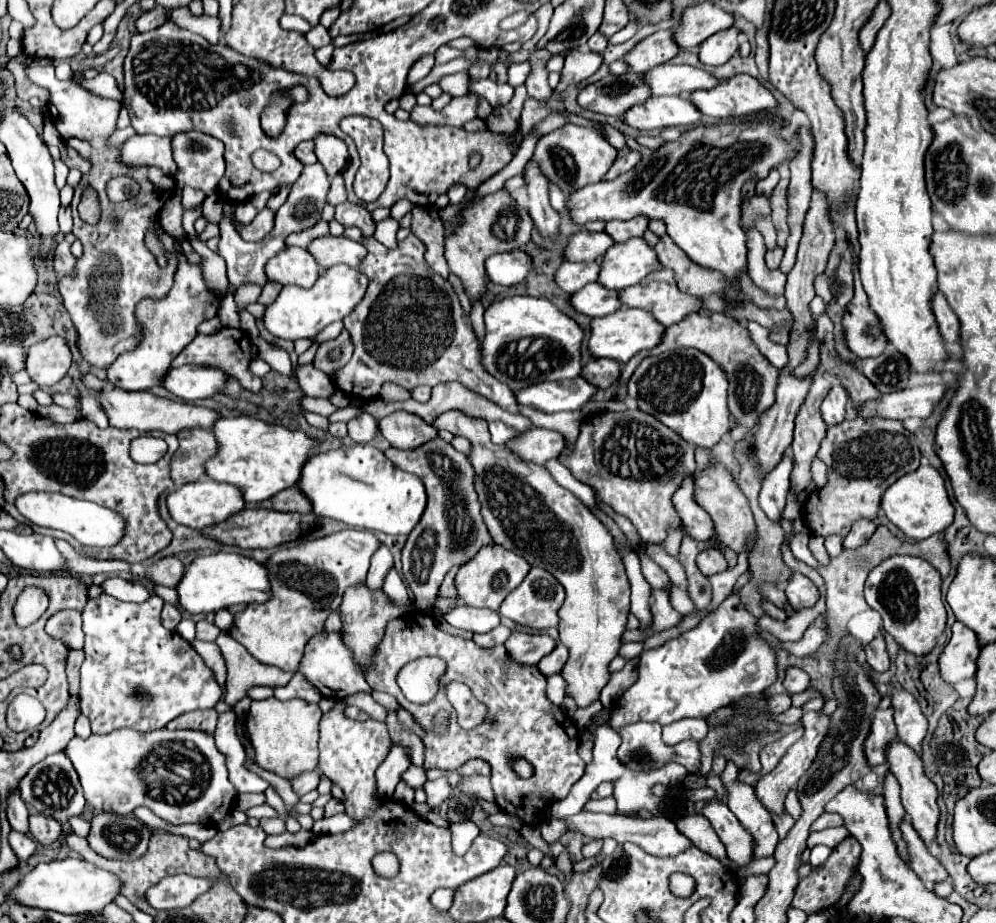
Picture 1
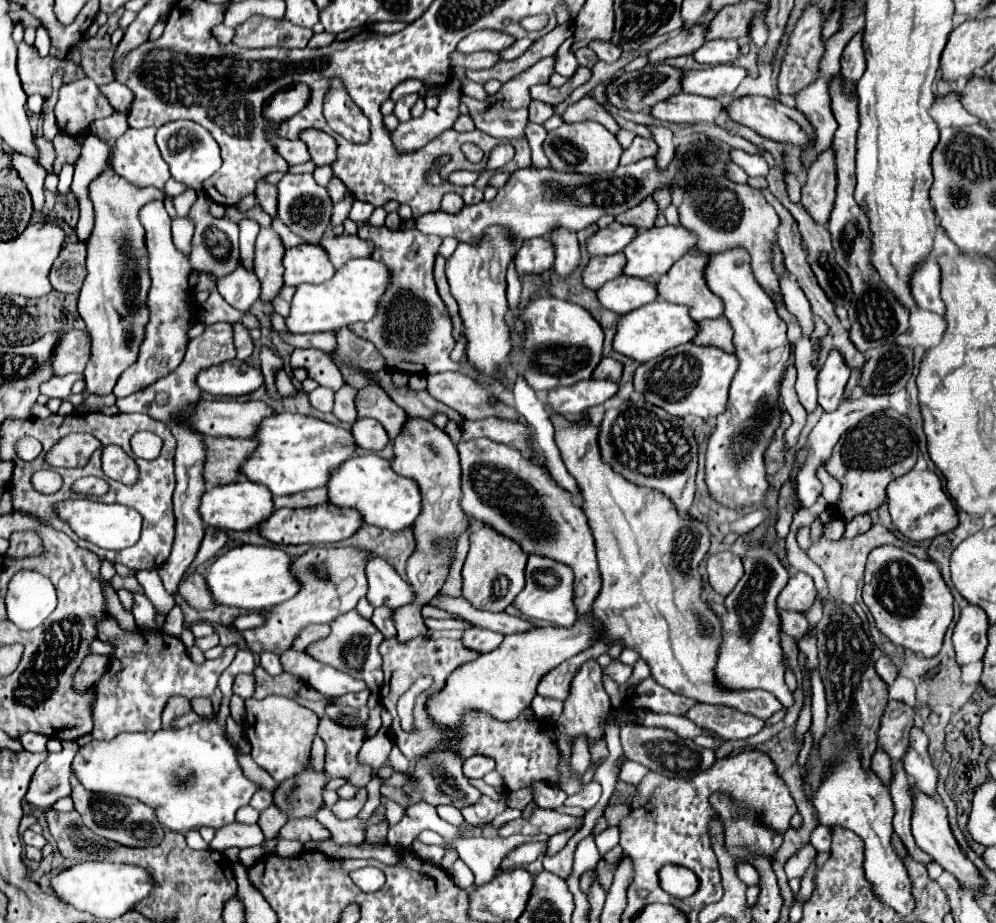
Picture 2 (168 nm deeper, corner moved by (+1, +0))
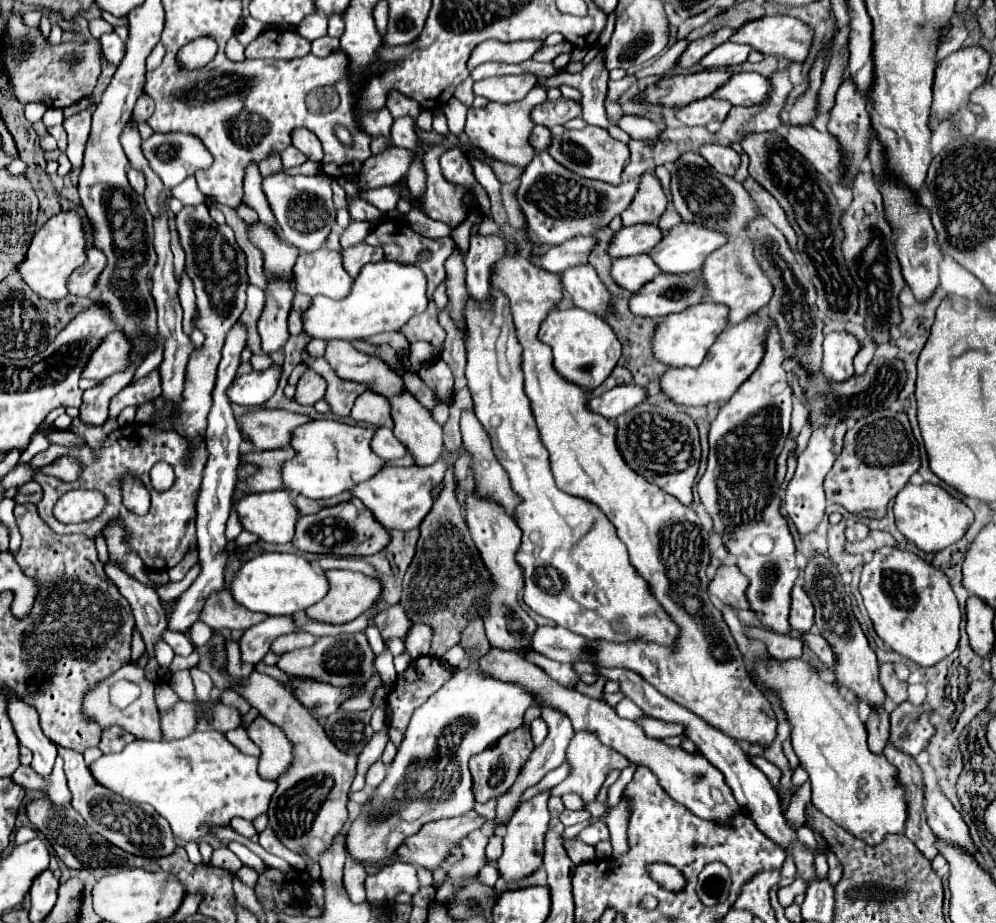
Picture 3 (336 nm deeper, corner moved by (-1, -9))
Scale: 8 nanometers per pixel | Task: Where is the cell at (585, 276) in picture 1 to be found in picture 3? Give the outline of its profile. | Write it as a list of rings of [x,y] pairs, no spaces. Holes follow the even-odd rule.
[[[648,254],[630,256],[630,258],[616,258],[610,268],[612,280],[620,288],[626,288],[628,292],[636,292],[642,284],[646,284],[648,280],[652,280],[658,274],[660,274],[660,270]]]

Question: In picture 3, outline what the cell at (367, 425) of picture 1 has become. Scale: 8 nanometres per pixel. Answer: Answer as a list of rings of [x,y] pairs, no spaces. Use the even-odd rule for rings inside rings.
[[[378,428],[374,432],[374,440],[370,442],[370,448],[384,460],[398,460],[402,456],[408,454],[408,450],[404,448],[404,444],[400,444],[396,440],[396,436],[392,434],[390,428]]]

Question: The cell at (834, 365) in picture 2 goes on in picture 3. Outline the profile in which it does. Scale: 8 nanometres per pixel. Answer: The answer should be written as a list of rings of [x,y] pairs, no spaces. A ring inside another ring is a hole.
[[[830,332],[824,338],[822,372],[832,382],[848,380],[854,374],[852,358],[860,350],[858,340],[848,332]]]

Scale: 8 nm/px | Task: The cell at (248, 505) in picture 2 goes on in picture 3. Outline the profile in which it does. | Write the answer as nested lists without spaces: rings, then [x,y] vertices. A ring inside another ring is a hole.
[[[286,490],[246,494],[234,504],[244,530],[256,534],[264,542],[286,544],[294,536],[298,510]]]

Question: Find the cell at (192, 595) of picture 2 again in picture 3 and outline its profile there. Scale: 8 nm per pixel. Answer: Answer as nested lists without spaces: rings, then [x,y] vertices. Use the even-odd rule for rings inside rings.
[[[222,588],[218,592],[212,592],[206,598],[206,604],[202,608],[200,622],[208,624],[212,630],[246,630],[258,622],[262,622],[266,614],[250,612],[242,606],[238,606],[228,588]]]

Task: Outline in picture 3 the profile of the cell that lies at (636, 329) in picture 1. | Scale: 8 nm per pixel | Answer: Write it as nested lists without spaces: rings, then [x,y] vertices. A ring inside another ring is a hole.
[[[700,302],[682,312],[664,316],[662,320],[658,320],[658,328],[654,330],[652,340],[654,358],[666,366],[700,366],[718,334],[728,326],[726,316],[728,316],[726,306],[708,302]]]

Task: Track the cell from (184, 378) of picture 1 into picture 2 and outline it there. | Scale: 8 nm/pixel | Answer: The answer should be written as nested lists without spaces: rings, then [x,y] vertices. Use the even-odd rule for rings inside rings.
[[[224,361],[222,365],[210,367],[200,371],[198,375],[198,385],[204,393],[210,395],[230,395],[230,397],[240,397],[240,395],[250,395],[256,389],[260,389],[264,383],[264,375],[260,369],[252,367],[246,361]]]

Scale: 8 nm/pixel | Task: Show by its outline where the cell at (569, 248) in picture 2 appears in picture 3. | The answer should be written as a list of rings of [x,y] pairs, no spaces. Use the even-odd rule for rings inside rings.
[[[582,264],[562,272],[562,286],[572,294],[574,306],[598,316],[606,314],[606,308],[610,306],[610,294],[604,284],[600,284],[592,266]]]

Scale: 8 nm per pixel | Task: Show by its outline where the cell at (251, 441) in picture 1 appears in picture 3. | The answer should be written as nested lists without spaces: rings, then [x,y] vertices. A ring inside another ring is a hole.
[[[326,418],[310,420],[298,426],[290,438],[290,448],[296,452],[296,456],[286,460],[280,470],[284,488],[288,492],[304,494],[306,498],[318,500],[318,498],[336,496],[352,488],[354,484],[368,480],[386,464],[386,460],[378,458],[372,452],[370,448],[372,436],[374,436],[372,428],[348,426]]]

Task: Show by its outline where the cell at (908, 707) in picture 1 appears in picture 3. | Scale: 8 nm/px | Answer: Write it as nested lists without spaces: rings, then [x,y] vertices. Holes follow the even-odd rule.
[[[924,792],[924,812],[932,832],[946,842],[952,842],[968,852],[976,852],[960,812],[952,806],[944,792]]]

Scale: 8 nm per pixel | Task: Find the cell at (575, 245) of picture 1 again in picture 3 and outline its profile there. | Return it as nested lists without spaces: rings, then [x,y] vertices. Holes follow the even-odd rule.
[[[638,224],[622,228],[614,234],[608,254],[610,258],[624,258],[624,256],[636,256],[636,254],[648,254],[654,244],[658,244],[662,238],[662,232],[654,224]]]

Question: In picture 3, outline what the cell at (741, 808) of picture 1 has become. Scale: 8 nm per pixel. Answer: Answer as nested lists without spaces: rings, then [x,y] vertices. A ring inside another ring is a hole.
[[[624,698],[618,706],[616,706],[616,712],[618,712],[618,716],[622,716],[622,718],[628,718],[628,720],[640,720],[640,718],[646,718],[646,714],[634,704],[634,702],[630,702],[628,698]]]

